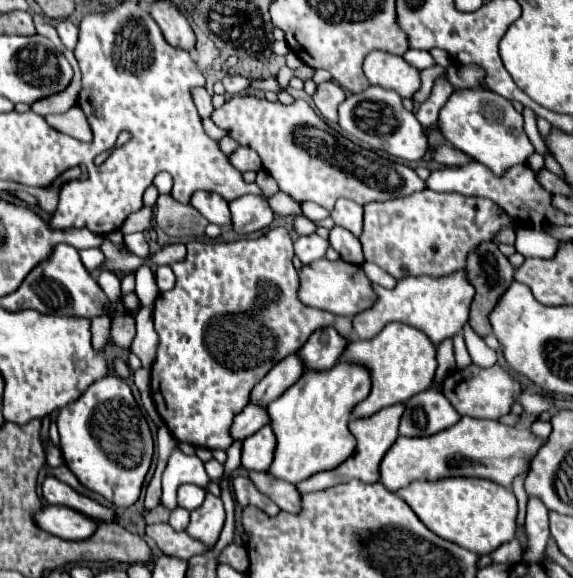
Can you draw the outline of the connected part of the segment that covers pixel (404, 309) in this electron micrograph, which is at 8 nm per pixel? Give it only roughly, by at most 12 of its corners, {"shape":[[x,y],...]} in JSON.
{"shape":[[466,270],[408,276],[352,324],[360,340],[388,322],[432,342],[468,322],[474,286]]}

